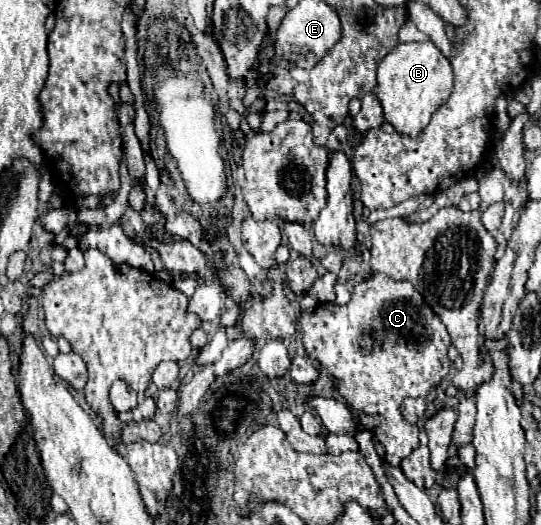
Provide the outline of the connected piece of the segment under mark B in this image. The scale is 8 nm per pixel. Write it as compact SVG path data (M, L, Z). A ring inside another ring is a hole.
M432 41L398 43L378 67L376 97L384 107L384 119L402 135L418 135L430 121L432 113L444 105L452 93L452 65Z

